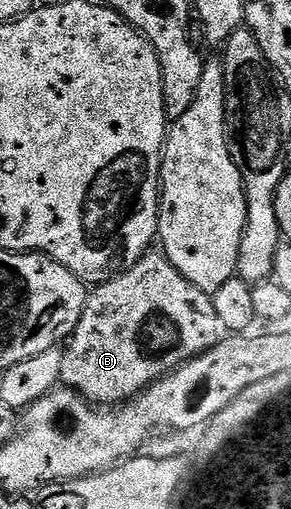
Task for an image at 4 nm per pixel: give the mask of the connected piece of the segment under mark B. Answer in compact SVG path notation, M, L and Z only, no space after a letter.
M161 252L144 254L130 270L92 287L86 297L83 316L63 350L61 382L76 390L88 402L106 408L128 403L142 390L185 362L199 357L217 345L226 333L225 325L215 312L212 297L184 278Z

